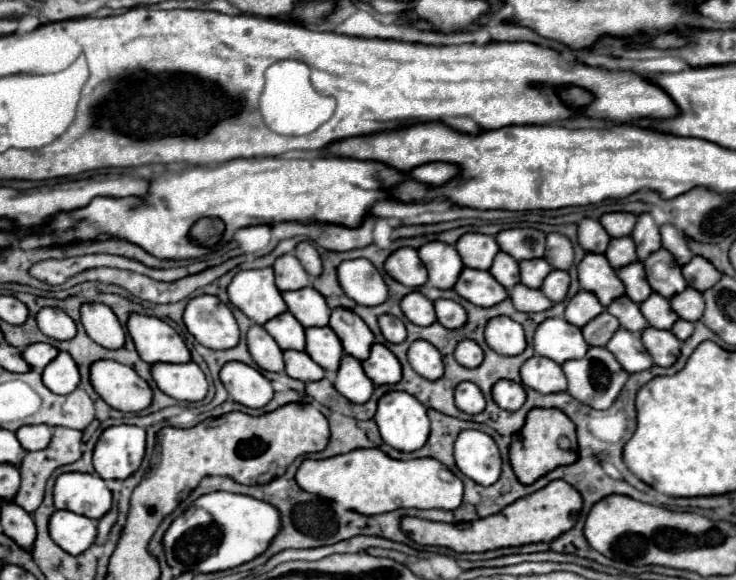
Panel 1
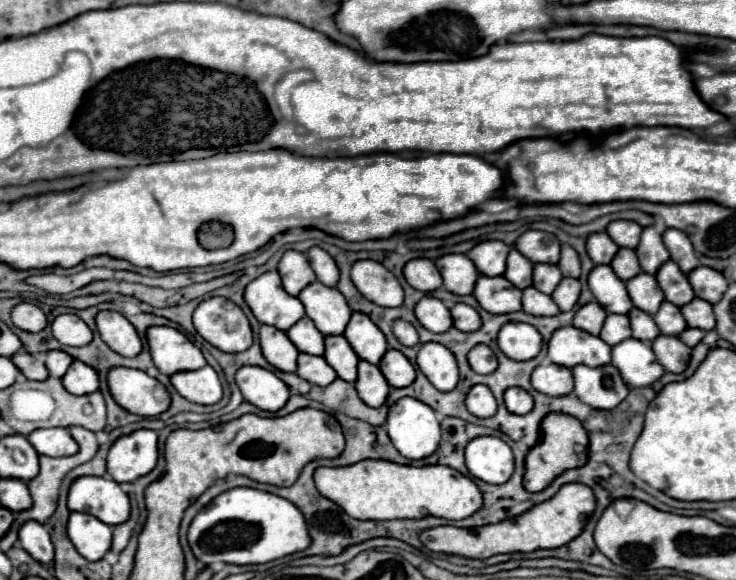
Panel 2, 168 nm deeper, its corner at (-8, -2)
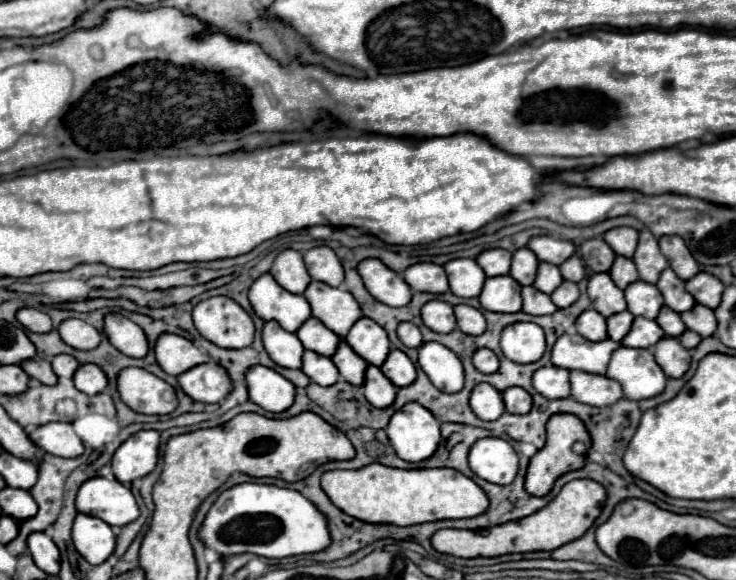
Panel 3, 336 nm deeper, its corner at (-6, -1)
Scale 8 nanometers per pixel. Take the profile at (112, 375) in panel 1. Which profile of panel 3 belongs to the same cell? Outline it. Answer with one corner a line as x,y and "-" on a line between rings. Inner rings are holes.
125,368
117,388
123,402
141,414
171,414
179,404
171,384
141,368

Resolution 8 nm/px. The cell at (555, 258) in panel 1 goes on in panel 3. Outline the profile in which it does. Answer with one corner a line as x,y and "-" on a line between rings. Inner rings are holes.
573,256
569,260
565,260
561,266
559,266
561,274
565,280
569,282
581,282
585,278
585,264
581,262
579,256

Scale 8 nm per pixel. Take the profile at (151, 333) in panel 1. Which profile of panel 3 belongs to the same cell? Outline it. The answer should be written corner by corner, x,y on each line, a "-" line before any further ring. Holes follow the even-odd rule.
163,334
157,340
155,354
157,354
159,366
171,376
179,376
179,374
191,370
193,366
199,366
199,364
211,360
205,352
195,348
193,342
181,338
177,334

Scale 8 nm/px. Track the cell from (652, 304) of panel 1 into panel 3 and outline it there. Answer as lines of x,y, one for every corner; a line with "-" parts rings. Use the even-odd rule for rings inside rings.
663,306
661,308
661,314
657,316
657,320
655,320
661,328
663,328
663,332
665,332
665,336
673,336
673,338
679,338
687,328
685,328
685,324
681,322
681,318
679,318
679,314
677,312
673,312
673,310
669,310
667,306

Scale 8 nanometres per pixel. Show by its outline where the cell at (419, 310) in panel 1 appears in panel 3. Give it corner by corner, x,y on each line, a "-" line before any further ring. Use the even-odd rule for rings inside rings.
431,300
423,306
421,318
425,326
429,326
433,332
451,332
457,326
453,306
443,300

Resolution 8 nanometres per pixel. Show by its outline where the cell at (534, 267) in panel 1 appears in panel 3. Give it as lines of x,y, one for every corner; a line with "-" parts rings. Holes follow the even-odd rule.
549,262
539,264
537,278
535,278
535,284
533,284
537,290
541,290
545,294
551,294
561,282
563,282
563,278
561,278
561,272
555,264
549,264

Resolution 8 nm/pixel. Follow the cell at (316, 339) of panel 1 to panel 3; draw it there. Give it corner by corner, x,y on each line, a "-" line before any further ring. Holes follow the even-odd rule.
341,342
341,346
337,348
337,354
333,354
331,358
339,370
339,374
353,386
361,386
365,382
365,370
367,370
367,362
353,352
353,348
347,342

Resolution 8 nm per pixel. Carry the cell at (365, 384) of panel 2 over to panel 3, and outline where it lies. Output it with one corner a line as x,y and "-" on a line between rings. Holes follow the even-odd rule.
369,366
369,374
365,374
365,396
375,408
387,408
395,402
397,386
385,378
385,374
377,366

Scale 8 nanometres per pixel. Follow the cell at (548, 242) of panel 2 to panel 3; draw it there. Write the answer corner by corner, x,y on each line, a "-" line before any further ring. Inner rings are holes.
535,236
535,238
531,238
527,248
533,250
541,262
549,262
555,266
559,266
567,258
575,256
579,250
579,246
575,242
559,240
553,236

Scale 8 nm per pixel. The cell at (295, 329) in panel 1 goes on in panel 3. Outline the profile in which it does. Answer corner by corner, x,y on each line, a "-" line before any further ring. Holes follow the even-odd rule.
309,318
309,322
305,322
301,330
297,330
297,336
307,350
313,350
321,356
333,356
341,342
341,338
317,318

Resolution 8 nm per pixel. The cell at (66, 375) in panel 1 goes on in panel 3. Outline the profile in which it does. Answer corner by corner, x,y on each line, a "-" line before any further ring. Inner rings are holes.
83,364
79,366
73,382
75,382
75,388
85,394
99,394
107,386
107,376
97,364

